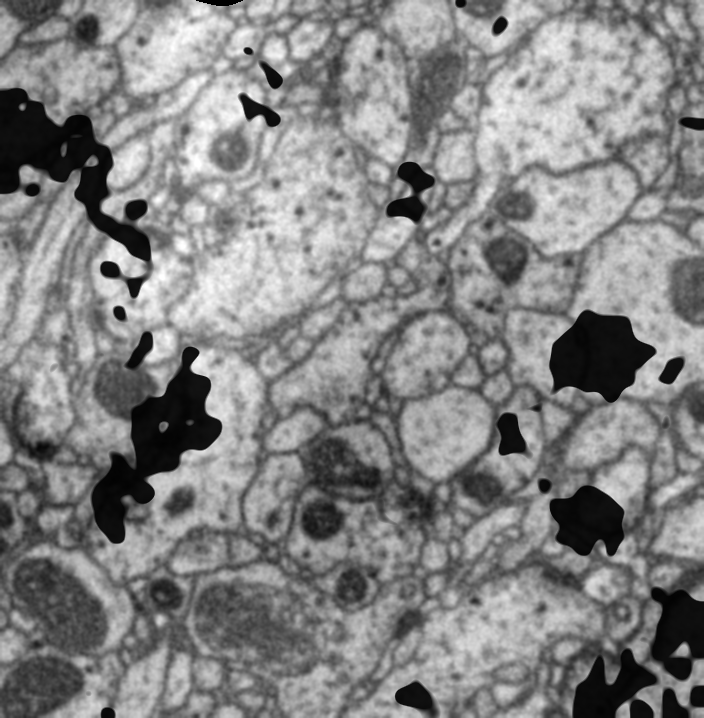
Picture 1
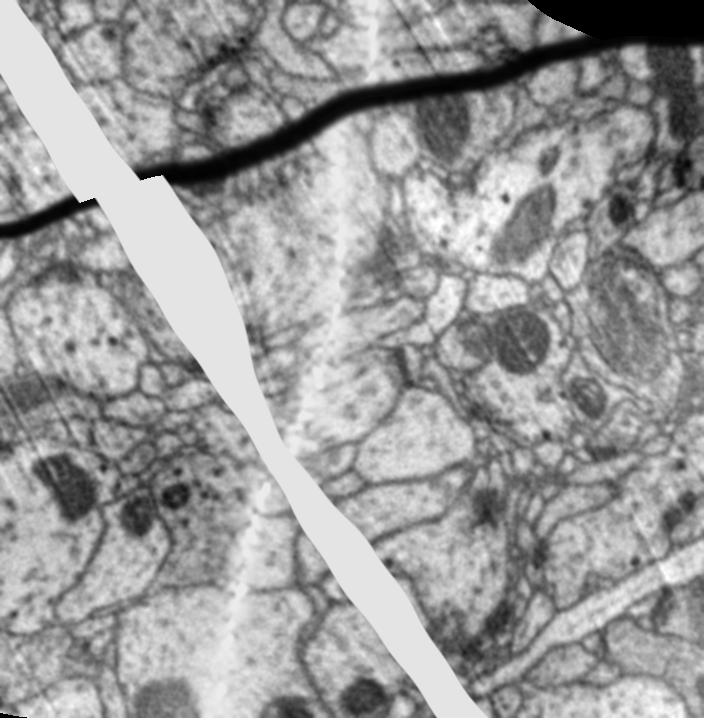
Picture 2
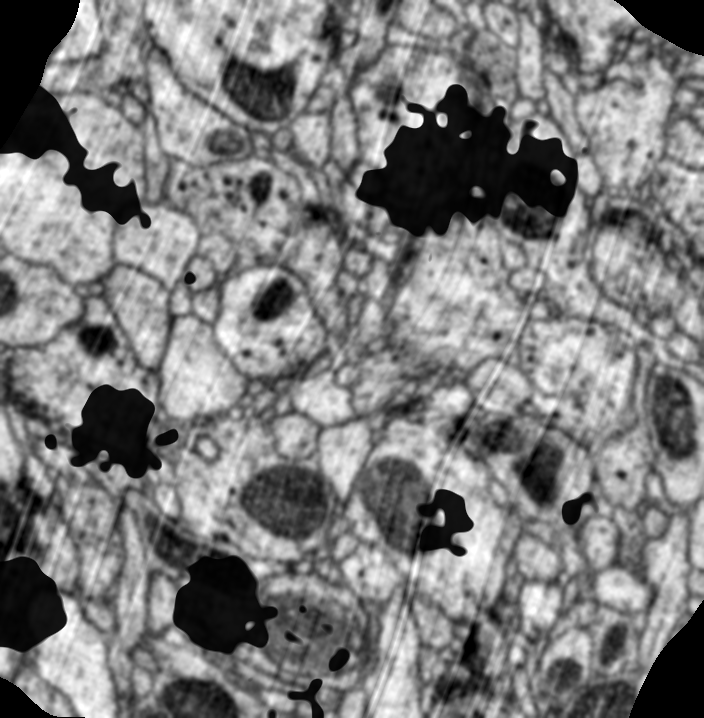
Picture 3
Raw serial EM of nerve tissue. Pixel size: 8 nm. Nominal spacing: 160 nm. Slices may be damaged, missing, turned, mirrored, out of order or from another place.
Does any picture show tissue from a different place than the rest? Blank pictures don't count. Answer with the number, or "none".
none

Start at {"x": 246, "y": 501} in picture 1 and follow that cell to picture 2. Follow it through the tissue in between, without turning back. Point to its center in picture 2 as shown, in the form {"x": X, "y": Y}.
{"x": 485, "y": 294}

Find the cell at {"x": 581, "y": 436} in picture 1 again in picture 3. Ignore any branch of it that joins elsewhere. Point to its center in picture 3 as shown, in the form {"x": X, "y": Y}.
{"x": 19, "y": 305}

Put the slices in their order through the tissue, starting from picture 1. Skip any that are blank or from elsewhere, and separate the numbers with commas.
1, 2, 3

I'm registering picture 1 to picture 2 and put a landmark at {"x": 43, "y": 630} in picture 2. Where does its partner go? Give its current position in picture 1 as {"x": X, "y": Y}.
{"x": 677, "y": 155}

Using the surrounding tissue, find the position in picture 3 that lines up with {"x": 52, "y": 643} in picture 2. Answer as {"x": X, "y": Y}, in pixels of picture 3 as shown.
{"x": 138, "y": 45}

